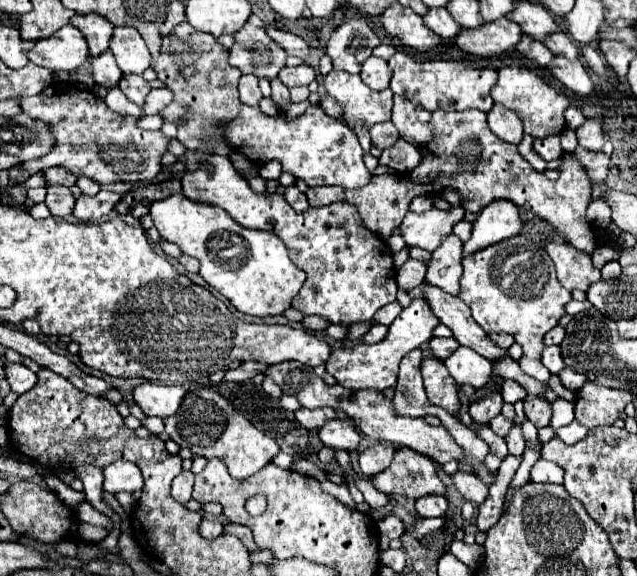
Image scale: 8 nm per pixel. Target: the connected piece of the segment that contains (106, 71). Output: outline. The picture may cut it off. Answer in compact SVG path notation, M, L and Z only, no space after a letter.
M106 50L98 58L92 58L92 76L94 76L94 82L98 86L104 86L104 88L116 88L118 86L122 72L116 66L114 54L110 50Z

